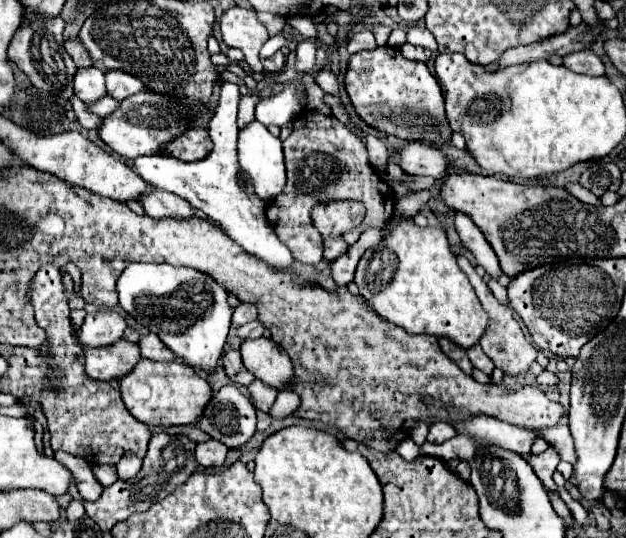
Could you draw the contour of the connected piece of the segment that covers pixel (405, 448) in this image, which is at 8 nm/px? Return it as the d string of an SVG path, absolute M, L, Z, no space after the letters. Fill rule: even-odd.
M403 439L399 445L397 445L397 449L395 449L401 457L405 457L407 461L411 461L413 457L419 457L421 455L421 449L419 449L419 445L415 445L413 443L413 439Z

